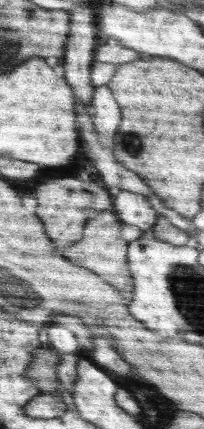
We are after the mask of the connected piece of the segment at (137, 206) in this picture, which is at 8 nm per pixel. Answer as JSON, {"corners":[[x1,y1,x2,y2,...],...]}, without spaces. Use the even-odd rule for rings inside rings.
{"corners":[[119,192,113,197,113,208,122,224,138,226,143,232,156,224,156,212,140,194]]}

